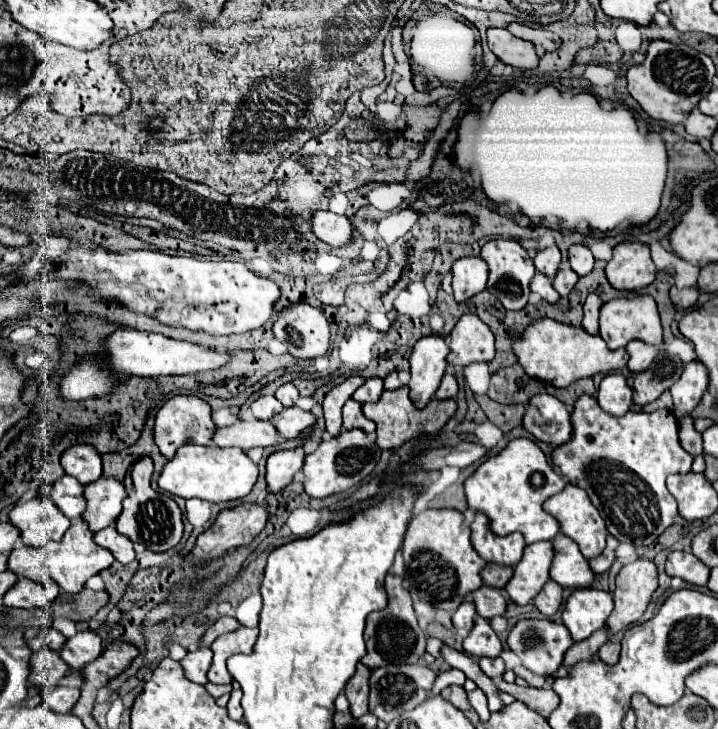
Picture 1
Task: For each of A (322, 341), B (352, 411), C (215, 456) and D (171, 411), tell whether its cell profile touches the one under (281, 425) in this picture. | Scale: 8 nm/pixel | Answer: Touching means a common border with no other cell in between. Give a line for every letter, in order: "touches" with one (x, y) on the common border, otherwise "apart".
A: apart
B: apart
C: apart
D: apart

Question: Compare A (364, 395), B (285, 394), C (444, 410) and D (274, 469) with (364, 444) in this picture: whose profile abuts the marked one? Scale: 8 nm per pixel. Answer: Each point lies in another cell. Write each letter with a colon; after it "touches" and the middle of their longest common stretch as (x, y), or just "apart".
A: apart
B: apart
C: touches (377, 442)
D: touches (303, 462)

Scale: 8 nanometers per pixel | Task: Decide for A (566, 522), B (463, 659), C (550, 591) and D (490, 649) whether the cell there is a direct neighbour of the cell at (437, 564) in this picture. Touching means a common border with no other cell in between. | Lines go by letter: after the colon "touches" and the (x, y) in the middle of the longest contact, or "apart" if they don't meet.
A: apart
B: apart
C: apart
D: apart

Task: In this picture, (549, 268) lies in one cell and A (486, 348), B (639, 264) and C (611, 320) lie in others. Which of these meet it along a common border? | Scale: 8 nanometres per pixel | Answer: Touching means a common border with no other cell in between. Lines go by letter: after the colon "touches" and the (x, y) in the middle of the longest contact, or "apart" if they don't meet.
A: apart
B: apart
C: apart

